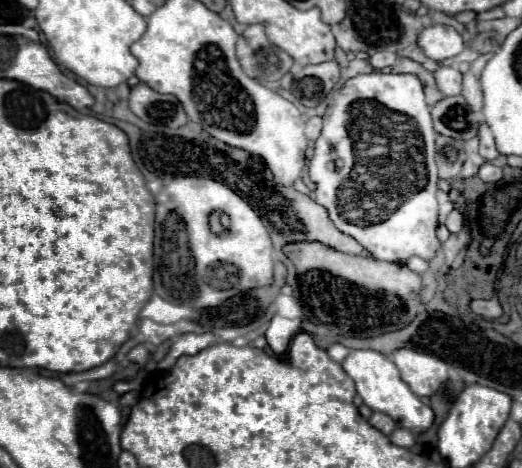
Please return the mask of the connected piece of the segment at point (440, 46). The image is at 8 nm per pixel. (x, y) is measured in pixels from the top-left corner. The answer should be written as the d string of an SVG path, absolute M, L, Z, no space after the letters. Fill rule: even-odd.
M429 26L419 34L419 48L431 60L447 60L463 52L465 44L461 34L451 26Z

